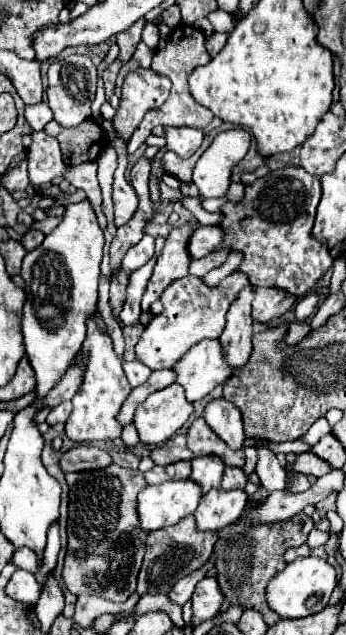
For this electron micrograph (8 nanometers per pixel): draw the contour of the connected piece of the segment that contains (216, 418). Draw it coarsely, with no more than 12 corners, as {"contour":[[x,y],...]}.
{"contour":[[224,398],[212,400],[204,420],[232,450],[246,434],[240,410]]}

